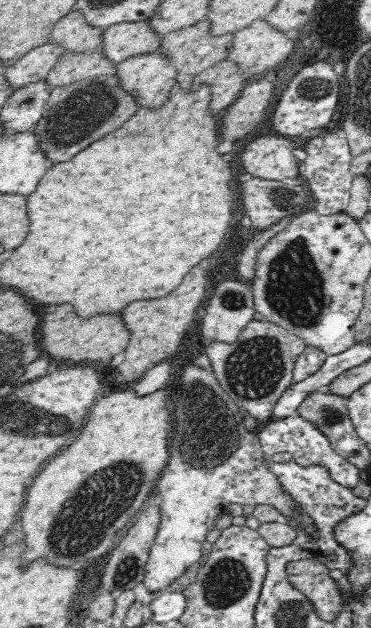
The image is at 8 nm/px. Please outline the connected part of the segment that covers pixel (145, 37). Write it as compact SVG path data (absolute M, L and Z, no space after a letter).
M150 19L112 24L107 27L103 37L103 47L118 63L140 52L157 51L163 42L163 35L155 29Z

